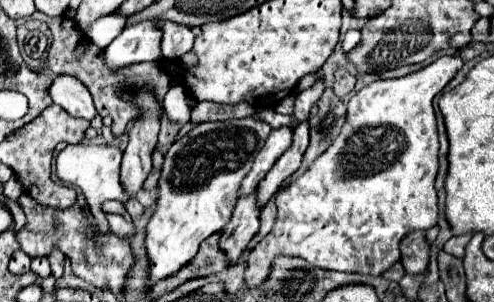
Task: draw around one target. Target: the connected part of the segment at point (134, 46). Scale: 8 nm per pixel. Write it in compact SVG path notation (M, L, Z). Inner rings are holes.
M146 19L142 23L128 25L108 47L106 65L114 71L142 61L160 61L160 39L162 29L158 29L160 19Z

